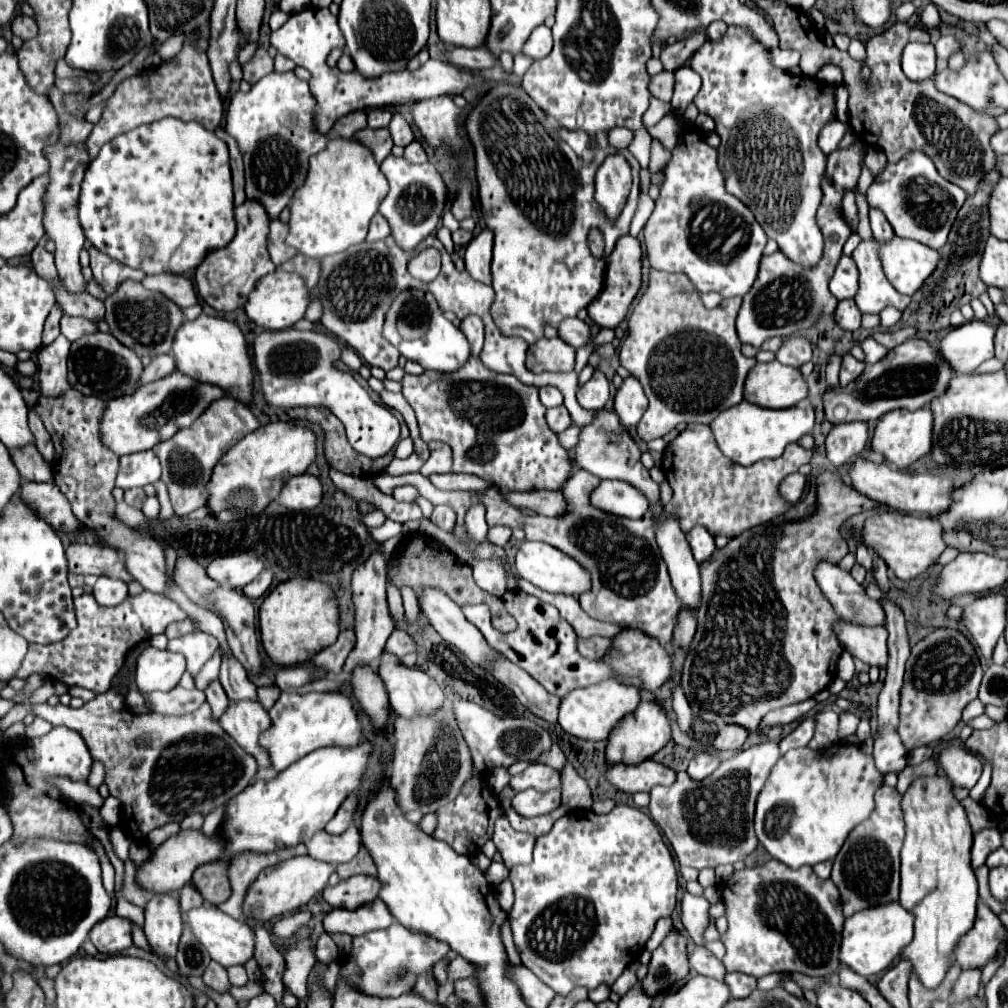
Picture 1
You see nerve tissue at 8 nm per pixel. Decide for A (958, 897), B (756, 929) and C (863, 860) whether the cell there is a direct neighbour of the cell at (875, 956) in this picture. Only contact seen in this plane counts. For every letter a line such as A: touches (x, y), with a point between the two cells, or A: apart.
A: touches (913, 926)
B: touches (840, 943)
C: touches (870, 908)

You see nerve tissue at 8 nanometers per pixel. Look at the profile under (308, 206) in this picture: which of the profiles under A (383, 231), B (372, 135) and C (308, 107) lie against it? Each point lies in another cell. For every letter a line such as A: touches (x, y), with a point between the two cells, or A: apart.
A: touches (368, 225)
B: touches (367, 148)
C: touches (308, 170)

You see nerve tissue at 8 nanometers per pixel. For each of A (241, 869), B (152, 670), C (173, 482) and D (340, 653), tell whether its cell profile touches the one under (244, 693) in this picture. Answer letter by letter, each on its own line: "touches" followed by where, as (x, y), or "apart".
A: apart
B: apart
C: apart
D: apart

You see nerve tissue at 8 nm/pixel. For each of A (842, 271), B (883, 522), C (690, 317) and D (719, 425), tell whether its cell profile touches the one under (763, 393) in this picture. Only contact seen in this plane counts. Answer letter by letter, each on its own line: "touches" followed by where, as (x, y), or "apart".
A: apart
B: apart
C: touches (745, 380)
D: touches (773, 408)

